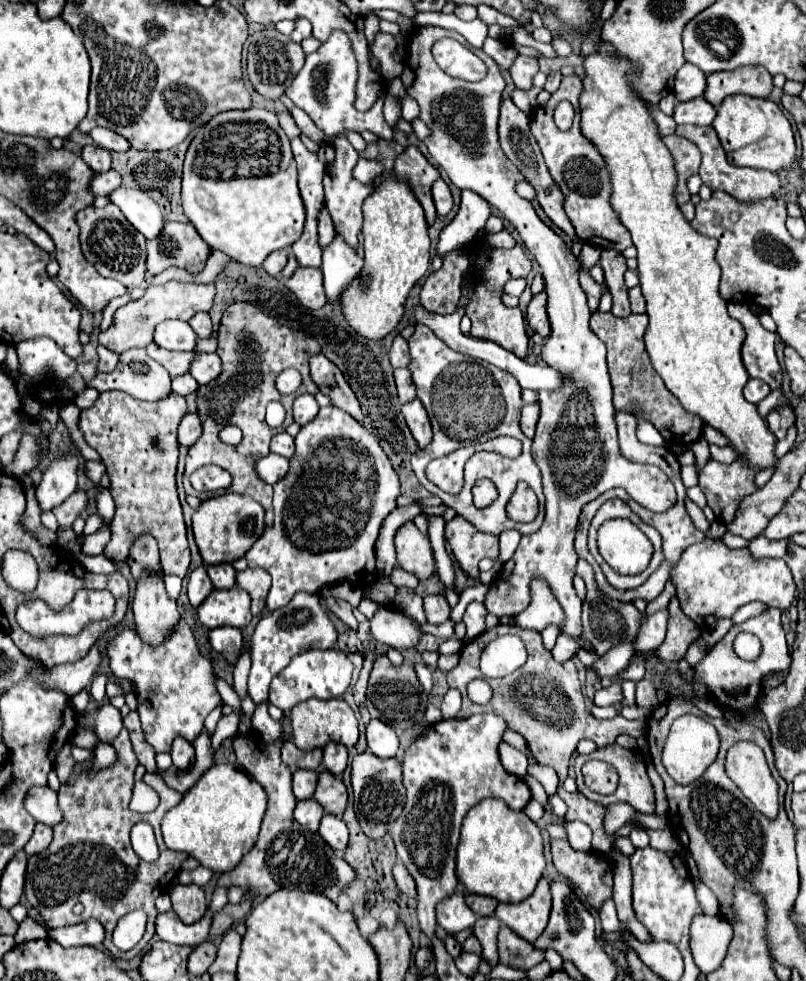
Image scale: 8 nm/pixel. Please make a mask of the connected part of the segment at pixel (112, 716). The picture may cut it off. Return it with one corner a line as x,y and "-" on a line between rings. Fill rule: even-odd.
109,702
103,704
97,712
87,714
87,718
91,718
91,720
85,720
85,716
81,716
83,726
93,726
101,742
111,742
119,734
119,730
123,728
121,712

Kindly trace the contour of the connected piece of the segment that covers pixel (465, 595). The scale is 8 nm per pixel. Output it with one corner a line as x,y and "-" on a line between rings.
479,582
477,585
465,589
460,595
457,608
453,610
453,620
455,620
455,622
461,622
461,616
463,616
465,608
467,608
467,604
472,601
483,602
489,590
489,586
490,585

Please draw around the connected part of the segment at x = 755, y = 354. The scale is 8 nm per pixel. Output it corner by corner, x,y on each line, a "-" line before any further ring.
729,302
729,314
739,320
745,328
745,342
741,348
743,364
751,378
765,380
773,390
781,384
781,364
775,352
775,332
765,330
759,324
759,318
751,312
749,304

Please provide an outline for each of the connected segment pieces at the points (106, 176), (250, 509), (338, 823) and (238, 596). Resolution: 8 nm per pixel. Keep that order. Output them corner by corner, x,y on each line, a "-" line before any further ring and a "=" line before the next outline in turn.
107,170
107,172
95,174
95,178
91,180
91,192
95,196
109,196
119,186
121,186
121,176
115,170
=
221,494
201,502
193,514
193,534
205,564
233,562
243,558
245,552
259,540
265,530
265,510
251,496
243,494
=
325,814
323,820
321,820
321,826
319,826
319,834
333,850
339,850
339,852
345,850
345,846
347,846
347,826
341,818
=
235,586
231,590
213,590
197,608
197,616
205,628
235,626
245,628
251,622
251,598

